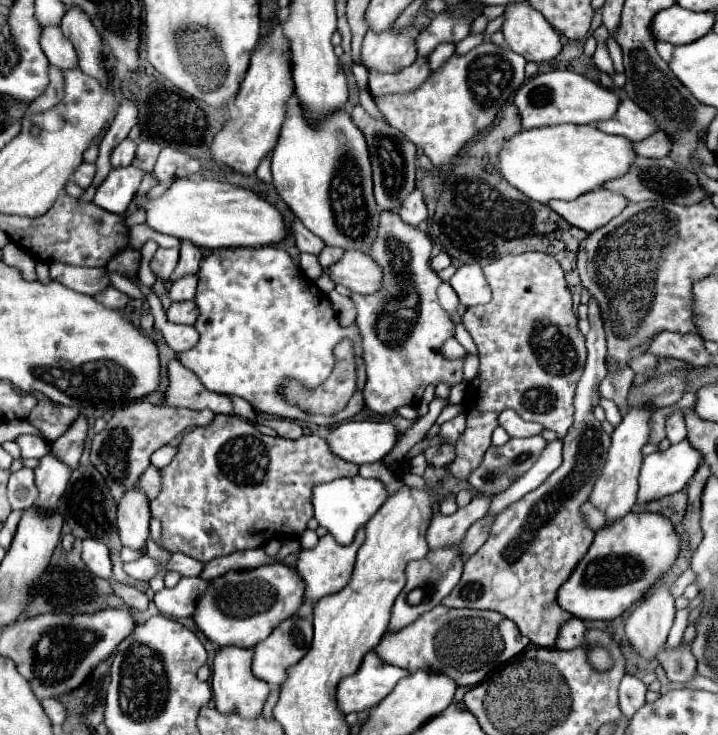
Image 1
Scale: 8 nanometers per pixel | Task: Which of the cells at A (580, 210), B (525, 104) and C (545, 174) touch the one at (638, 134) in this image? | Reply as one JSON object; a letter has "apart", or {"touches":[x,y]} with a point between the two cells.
{"A":"apart","B":{"touches":[610,116]},"C":{"touches":[611,133]}}

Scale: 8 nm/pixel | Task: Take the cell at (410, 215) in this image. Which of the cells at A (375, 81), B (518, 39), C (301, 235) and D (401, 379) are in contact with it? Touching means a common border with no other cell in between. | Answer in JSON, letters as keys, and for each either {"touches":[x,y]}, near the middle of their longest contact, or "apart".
{"A":"apart","B":"apart","C":"apart","D":{"touches":[407,223]}}

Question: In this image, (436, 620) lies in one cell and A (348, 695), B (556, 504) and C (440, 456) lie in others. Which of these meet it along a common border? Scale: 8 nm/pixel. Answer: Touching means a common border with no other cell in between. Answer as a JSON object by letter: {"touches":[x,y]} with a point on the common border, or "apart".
{"A":{"touches":[388,662]},"B":{"touches":[492,610]},"C":"apart"}

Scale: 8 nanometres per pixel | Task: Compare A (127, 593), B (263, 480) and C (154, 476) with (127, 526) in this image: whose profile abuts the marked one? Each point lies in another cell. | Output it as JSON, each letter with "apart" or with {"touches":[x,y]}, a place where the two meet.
{"A":"apart","B":{"touches":[150,508]},"C":{"touches":[144,491]}}

